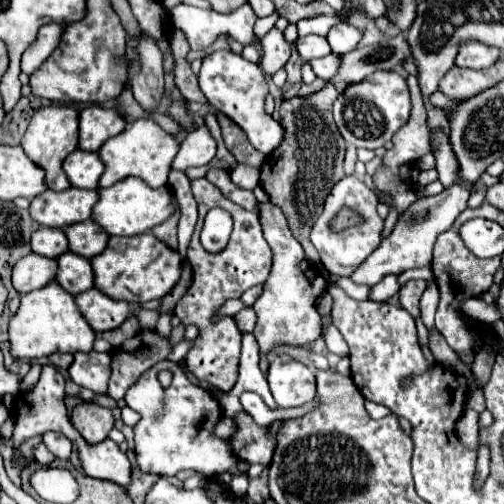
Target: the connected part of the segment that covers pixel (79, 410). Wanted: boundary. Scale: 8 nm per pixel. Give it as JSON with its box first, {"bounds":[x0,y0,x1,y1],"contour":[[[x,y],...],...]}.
{"bounds":[72,403,114,443],"contour":[[[80,403],[72,409],[72,425],[88,443],[100,443],[114,427],[112,411],[96,403]]]}

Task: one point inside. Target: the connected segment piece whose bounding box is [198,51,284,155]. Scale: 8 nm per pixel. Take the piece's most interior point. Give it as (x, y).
(236, 87)

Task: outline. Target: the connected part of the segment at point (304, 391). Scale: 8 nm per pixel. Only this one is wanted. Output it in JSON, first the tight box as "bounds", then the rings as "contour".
{"bounds":[268,357,316,407],"contour":[[[276,357],[272,363],[270,363],[270,369],[268,369],[268,385],[270,385],[270,391],[276,399],[276,403],[280,407],[300,407],[308,401],[312,401],[316,397],[316,377],[314,377],[314,371],[310,367],[306,367],[304,363],[292,359],[288,363],[284,363],[280,357]]]}

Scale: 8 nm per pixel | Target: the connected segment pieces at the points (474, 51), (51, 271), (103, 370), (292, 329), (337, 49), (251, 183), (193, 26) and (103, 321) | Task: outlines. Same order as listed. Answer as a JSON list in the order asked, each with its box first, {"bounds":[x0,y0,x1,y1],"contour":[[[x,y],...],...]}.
[{"bounds":[456,43,500,69],"contour":[[[466,43],[458,51],[456,65],[468,69],[486,69],[492,67],[498,59],[500,59],[500,51],[496,51],[496,47],[488,47],[484,43]]]},{"bounds":[12,255,56,295],"contour":[[[26,255],[12,267],[12,285],[14,289],[24,295],[34,289],[48,285],[56,275],[56,259],[48,259],[42,255]]]},{"bounds":[70,351,110,395],"contour":[[[88,351],[88,353],[76,353],[74,363],[70,365],[70,379],[78,383],[80,387],[92,389],[98,395],[106,393],[110,375],[110,355]]]},{"bounds":[252,203,328,353],"contour":[[[266,203],[266,205],[260,205],[260,223],[262,223],[262,231],[264,231],[264,239],[268,241],[270,249],[272,249],[272,269],[270,269],[270,275],[264,283],[264,289],[262,289],[262,295],[256,299],[256,303],[252,305],[254,311],[256,311],[256,327],[254,327],[254,337],[260,345],[260,351],[268,353],[272,349],[272,345],[278,345],[278,343],[290,343],[290,345],[310,345],[314,343],[318,337],[320,337],[320,313],[316,311],[316,299],[326,291],[328,283],[326,279],[314,269],[310,267],[310,263],[304,259],[304,251],[302,251],[302,245],[292,237],[290,229],[288,229],[288,223],[286,223],[286,217],[284,213],[274,207],[272,203]]]},{"bounds":[326,23,362,55],"contour":[[[338,23],[338,25],[334,25],[334,27],[328,31],[328,35],[326,35],[332,53],[340,53],[340,55],[352,51],[352,49],[358,45],[360,37],[362,37],[362,33],[360,33],[356,27],[348,25],[348,23]]]},{"bounds":[232,165,258,189],"contour":[[[238,165],[234,171],[232,171],[232,183],[242,187],[242,189],[254,189],[258,185],[258,167],[248,167],[248,165]]]},{"bounds":[170,3,258,51],"contour":[[[244,3],[242,7],[238,7],[236,11],[232,11],[228,15],[222,15],[222,13],[216,13],[216,11],[206,11],[206,9],[196,9],[196,7],[190,7],[190,5],[178,5],[170,11],[170,25],[174,29],[184,31],[184,35],[186,35],[186,39],[188,39],[188,43],[194,51],[210,47],[218,35],[228,35],[242,45],[252,45],[254,43],[256,19],[258,19],[258,15],[254,13],[254,9],[248,3]]]},{"bounds":[74,289,132,333],"contour":[[[98,289],[82,291],[74,299],[80,313],[96,333],[116,329],[118,325],[122,325],[122,321],[130,315],[130,309],[132,309],[128,303],[114,301],[102,295]]]}]

